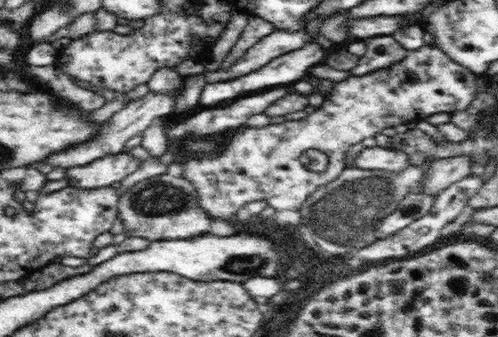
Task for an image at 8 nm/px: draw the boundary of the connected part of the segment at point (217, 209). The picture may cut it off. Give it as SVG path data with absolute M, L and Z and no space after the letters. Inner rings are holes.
M425 45L419 50L409 51L406 57L390 64L388 68L363 76L352 75L342 82L337 82L332 91L324 96L323 103L316 108L316 114L311 113L299 120L283 121L262 128L249 127L244 132L232 136L216 156L186 162L182 176L192 182L192 186L200 194L200 206L204 208L206 214L214 218L224 218L228 221L232 214L236 214L242 206L254 200L266 200L276 210L299 211L301 204L318 190L318 187L336 180L345 169L343 159L350 146L361 143L364 138L382 133L385 128L394 128L398 124L406 125L436 113L450 115L453 112L463 111L471 104L479 88L478 76L468 68L456 63L433 45ZM310 148L328 154L330 164L326 170L312 171L307 165L299 162L300 156Z

